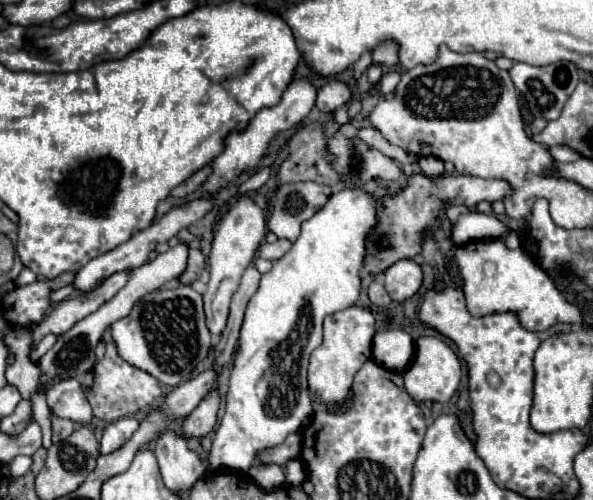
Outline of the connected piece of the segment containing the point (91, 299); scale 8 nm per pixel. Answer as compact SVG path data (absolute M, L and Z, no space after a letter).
M131 270L117 272L117 274L109 276L105 282L101 282L95 290L91 290L87 294L71 296L71 298L59 302L43 324L33 326L33 346L47 334L65 334L75 322L93 314L101 304L111 300L127 284L129 276L131 276Z

